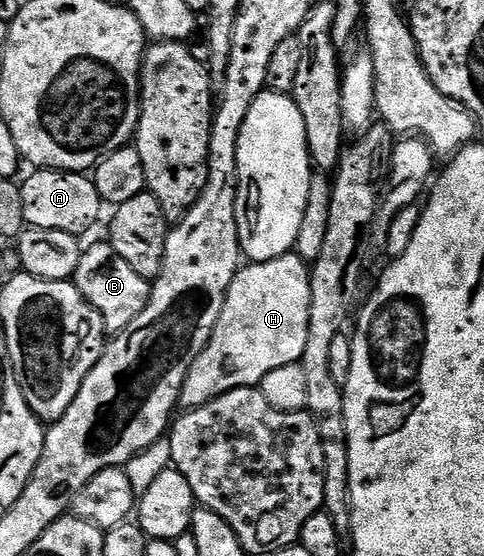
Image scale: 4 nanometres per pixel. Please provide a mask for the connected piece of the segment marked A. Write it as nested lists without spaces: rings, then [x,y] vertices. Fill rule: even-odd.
[[[34,170],[26,181],[21,181],[22,219],[29,227],[40,230],[62,230],[64,234],[82,238],[98,220],[104,201],[94,186],[93,179],[81,172]]]

